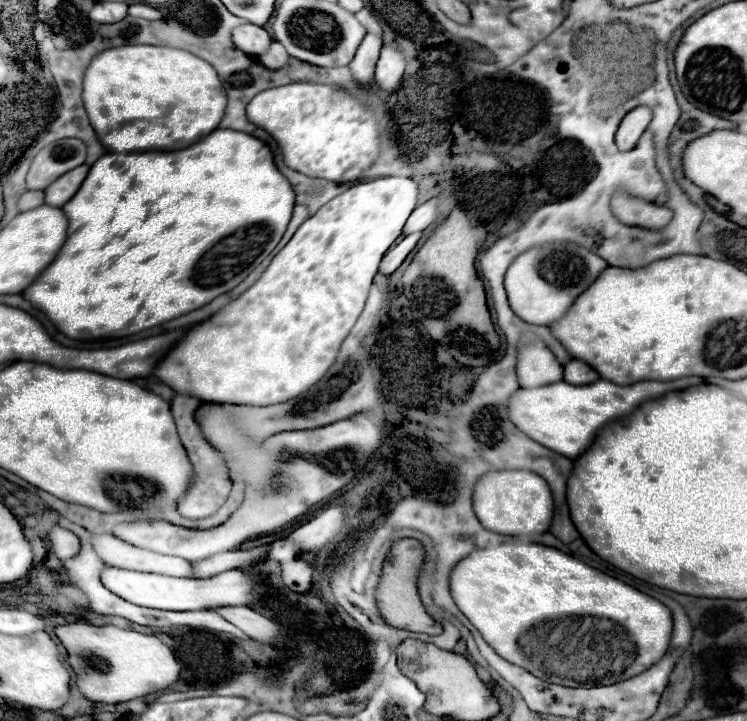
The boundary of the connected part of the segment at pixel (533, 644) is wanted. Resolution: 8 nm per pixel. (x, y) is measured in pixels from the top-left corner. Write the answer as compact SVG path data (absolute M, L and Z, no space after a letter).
M504 542L474 550L452 568L450 590L460 612L498 656L546 682L570 678L584 686L616 684L656 664L670 646L672 614L662 602L550 546Z

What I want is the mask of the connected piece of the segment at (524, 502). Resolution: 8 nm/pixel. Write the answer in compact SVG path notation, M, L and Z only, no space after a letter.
M492 470L486 472L474 486L472 508L476 518L486 530L508 534L508 536L526 536L540 534L550 528L552 522L552 494L544 478L528 470Z

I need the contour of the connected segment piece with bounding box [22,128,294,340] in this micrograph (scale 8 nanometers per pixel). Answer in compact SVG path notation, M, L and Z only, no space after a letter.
M216 128L196 144L174 152L106 152L92 164L82 188L66 206L62 206L62 212L70 222L66 244L22 296L34 308L44 312L46 318L68 338L96 340L102 336L132 336L192 312L228 292L226 284L216 288L194 284L192 272L196 262L206 250L218 244L218 240L244 226L268 224L274 228L276 240L282 238L292 208L294 190L278 172L270 148L246 132Z

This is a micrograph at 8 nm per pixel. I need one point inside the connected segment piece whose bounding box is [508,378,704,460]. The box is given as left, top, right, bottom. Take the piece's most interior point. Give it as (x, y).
(564, 418)

